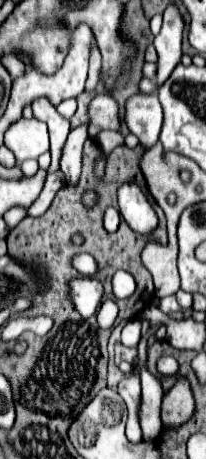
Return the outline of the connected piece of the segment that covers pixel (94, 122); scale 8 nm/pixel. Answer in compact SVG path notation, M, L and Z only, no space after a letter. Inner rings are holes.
M96 95L90 105L88 105L88 137L96 139L100 131L104 129L112 129L118 131L122 125L122 117L120 117L120 105L116 99L112 99L110 95Z

